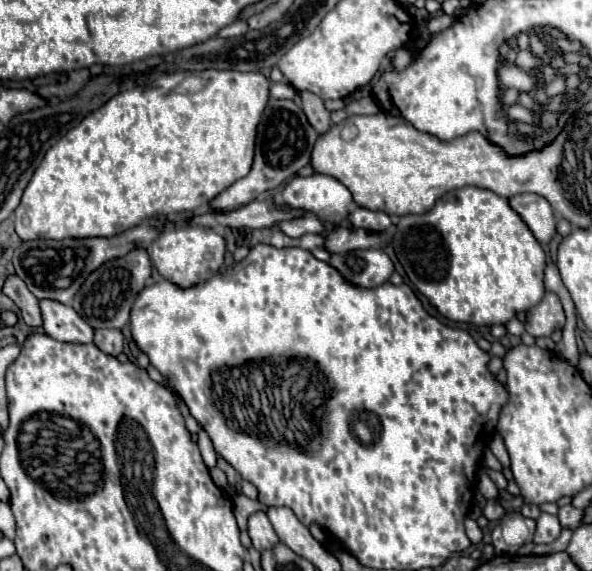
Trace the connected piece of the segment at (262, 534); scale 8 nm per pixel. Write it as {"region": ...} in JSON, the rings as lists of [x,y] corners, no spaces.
{"region":[[[255,512],[249,518],[249,536],[253,540],[253,548],[259,552],[271,550],[279,542],[279,538],[277,538],[265,512]]]}

